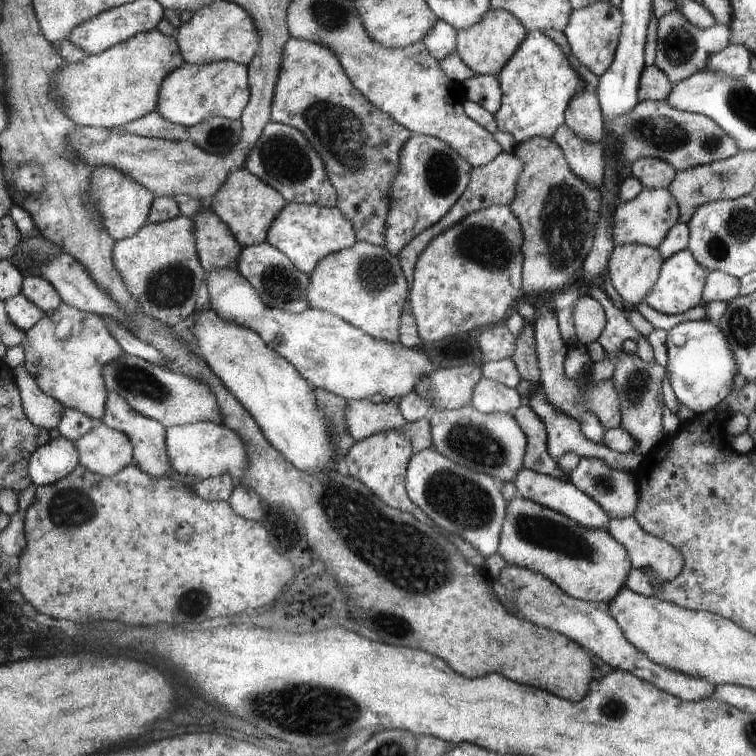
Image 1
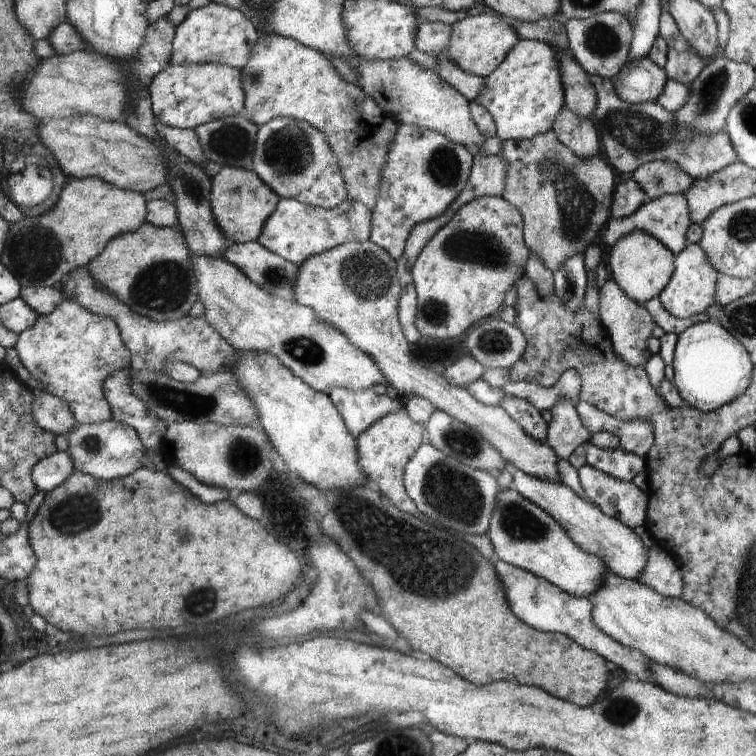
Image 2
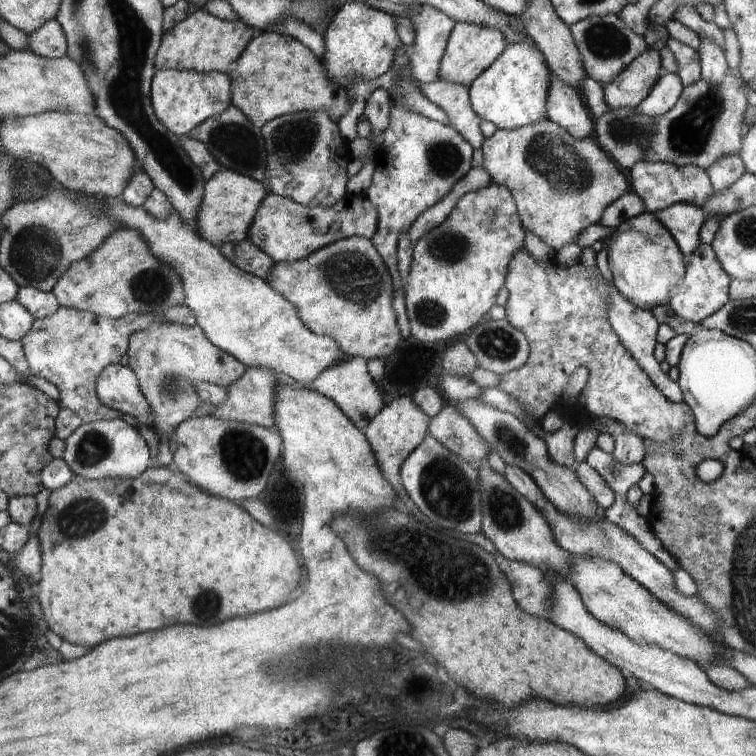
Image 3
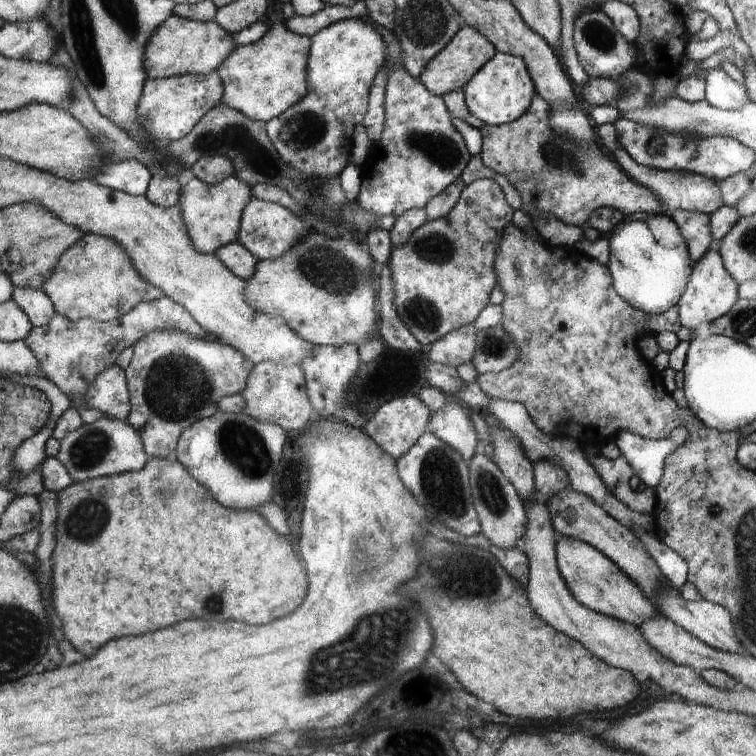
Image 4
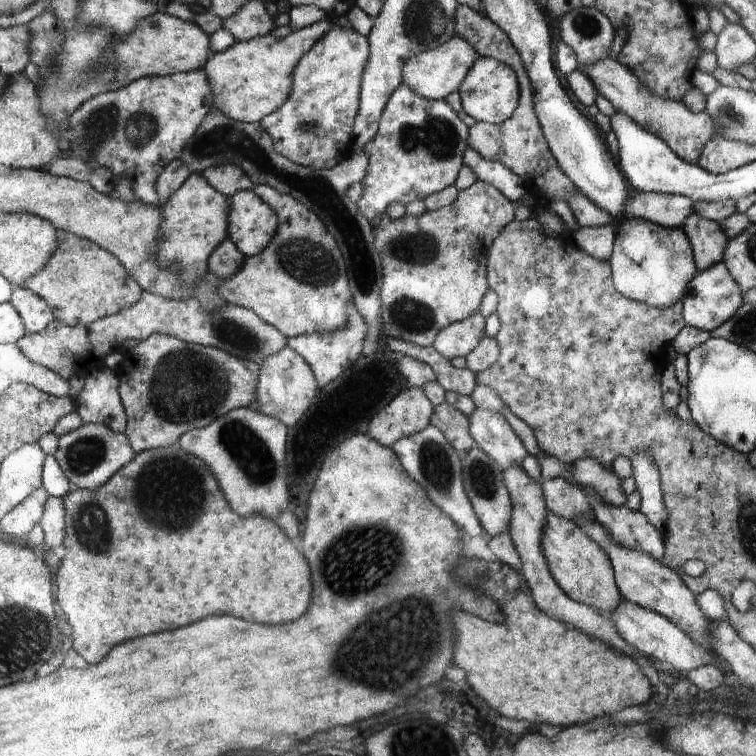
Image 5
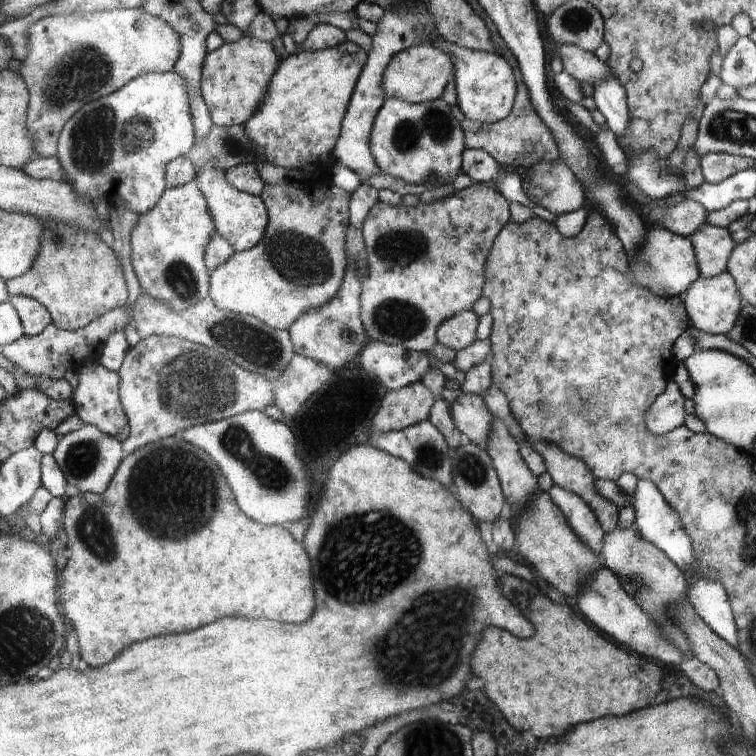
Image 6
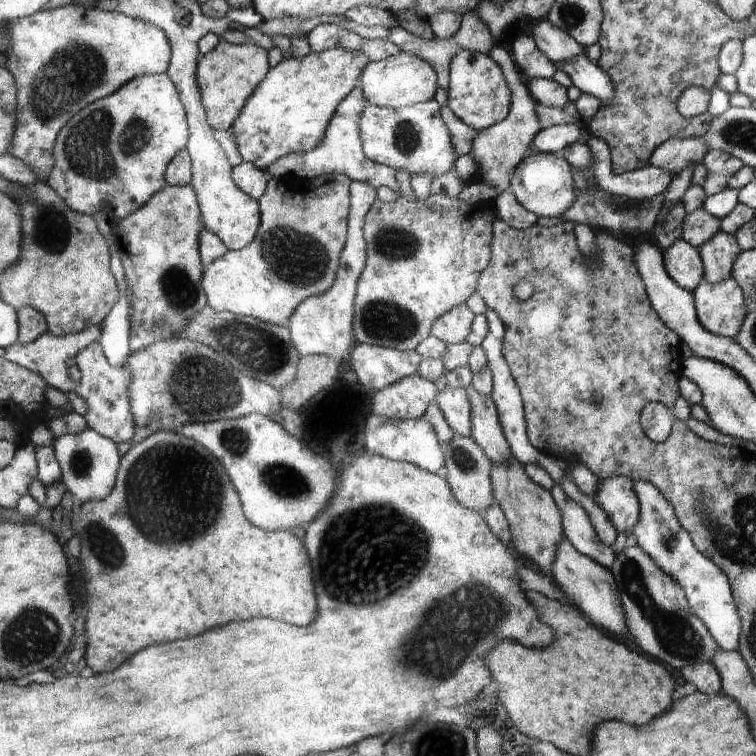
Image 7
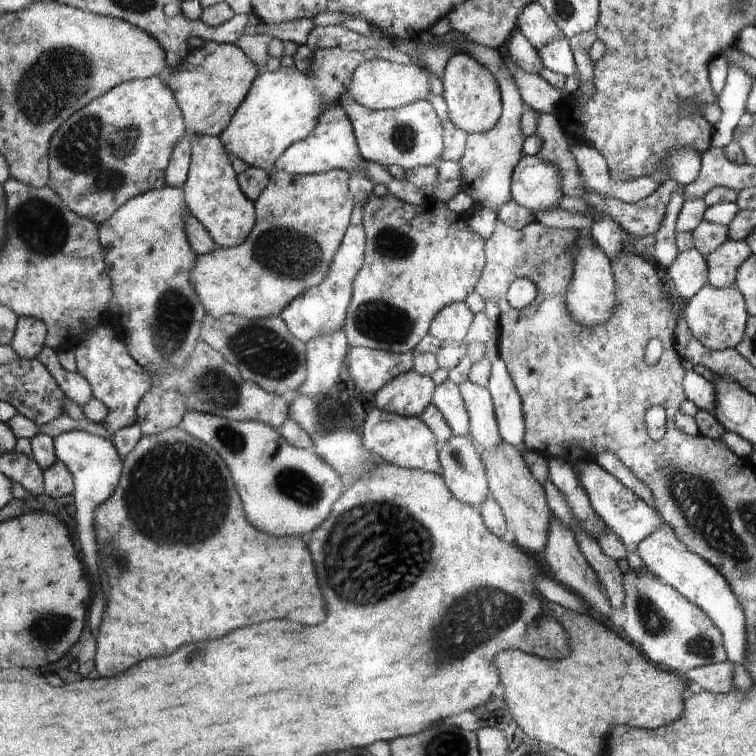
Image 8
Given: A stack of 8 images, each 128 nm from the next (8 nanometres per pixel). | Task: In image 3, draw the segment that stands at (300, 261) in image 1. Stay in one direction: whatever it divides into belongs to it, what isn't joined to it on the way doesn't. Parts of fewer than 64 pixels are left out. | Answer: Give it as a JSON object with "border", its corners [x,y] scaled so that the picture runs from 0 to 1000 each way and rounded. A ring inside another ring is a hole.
{"border":[[[356,255],[328,302],[328,319],[340,323],[362,347],[389,347],[418,335],[427,325],[455,315],[479,312],[492,317],[499,310],[503,288],[499,275],[483,257],[463,255],[437,275],[399,272],[388,262]]]}

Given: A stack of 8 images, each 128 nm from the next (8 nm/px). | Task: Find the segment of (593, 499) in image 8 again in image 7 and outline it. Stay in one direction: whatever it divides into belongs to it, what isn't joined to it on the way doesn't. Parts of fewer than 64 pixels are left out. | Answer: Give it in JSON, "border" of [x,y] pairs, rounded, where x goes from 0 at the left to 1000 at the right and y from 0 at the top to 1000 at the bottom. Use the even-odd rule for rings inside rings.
{"border":[[[832,630],[791,632],[786,659],[810,687],[816,705],[827,705],[833,718],[839,718],[839,696],[847,685],[847,667],[836,634]]]}

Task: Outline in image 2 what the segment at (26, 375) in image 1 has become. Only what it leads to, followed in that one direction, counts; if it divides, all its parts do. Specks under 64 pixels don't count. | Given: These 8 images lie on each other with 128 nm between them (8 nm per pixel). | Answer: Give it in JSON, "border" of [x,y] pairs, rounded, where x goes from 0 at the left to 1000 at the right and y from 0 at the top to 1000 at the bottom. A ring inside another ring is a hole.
{"border":[[[50,513],[42,516],[48,521],[45,548],[49,549],[50,563],[73,575],[83,575],[91,574],[103,562],[87,532],[61,517],[53,519]]]}

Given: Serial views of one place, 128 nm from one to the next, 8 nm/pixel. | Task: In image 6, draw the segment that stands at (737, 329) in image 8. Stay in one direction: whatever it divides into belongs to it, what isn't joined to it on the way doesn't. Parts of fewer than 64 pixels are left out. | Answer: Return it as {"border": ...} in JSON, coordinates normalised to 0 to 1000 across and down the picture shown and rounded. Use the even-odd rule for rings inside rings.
{"border":[[[962,357],[947,366],[925,366],[923,372],[907,384],[902,394],[914,431],[926,437],[926,440],[937,443],[964,442],[976,425],[984,405],[984,397],[975,384],[974,370]]]}

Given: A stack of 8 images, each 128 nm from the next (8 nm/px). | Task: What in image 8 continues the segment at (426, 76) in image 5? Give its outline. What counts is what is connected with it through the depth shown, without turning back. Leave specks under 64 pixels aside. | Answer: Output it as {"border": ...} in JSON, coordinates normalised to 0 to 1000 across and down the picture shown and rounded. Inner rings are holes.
{"border":[[[487,75],[485,81],[474,87],[471,97],[467,99],[462,127],[480,140],[496,147],[532,144],[534,140],[566,130],[570,116],[563,98],[560,95],[561,91],[560,89],[560,93],[556,93],[550,85],[545,83],[532,86],[526,82]]]}

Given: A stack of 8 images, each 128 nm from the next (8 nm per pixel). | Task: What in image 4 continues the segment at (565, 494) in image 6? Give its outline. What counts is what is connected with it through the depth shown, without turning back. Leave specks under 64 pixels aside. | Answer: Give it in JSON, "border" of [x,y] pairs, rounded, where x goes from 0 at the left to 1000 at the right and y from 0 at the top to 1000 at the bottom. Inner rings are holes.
{"border":[[[717,608],[705,615],[709,652],[720,660],[728,661],[735,651],[754,646],[751,627],[743,622],[743,616],[733,608]]]}

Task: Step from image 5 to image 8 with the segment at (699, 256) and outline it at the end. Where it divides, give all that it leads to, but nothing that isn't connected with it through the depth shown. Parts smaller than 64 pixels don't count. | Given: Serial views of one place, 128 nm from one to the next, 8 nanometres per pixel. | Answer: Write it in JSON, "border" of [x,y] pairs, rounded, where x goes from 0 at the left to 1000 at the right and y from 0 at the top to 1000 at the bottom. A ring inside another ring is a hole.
{"border":[[[962,317],[937,340],[937,376],[950,382],[974,377],[979,353],[993,340],[995,328],[985,319]]]}

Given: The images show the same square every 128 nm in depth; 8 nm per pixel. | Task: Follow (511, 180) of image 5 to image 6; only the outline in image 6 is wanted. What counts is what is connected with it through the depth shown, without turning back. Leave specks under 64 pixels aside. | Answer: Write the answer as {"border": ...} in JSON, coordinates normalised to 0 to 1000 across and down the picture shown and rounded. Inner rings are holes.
{"border":[[[616,194],[610,210],[610,228],[619,231],[626,242],[652,245],[675,269],[701,275],[717,291],[730,296],[735,294],[737,284],[697,259],[690,235],[671,226],[646,201]]]}

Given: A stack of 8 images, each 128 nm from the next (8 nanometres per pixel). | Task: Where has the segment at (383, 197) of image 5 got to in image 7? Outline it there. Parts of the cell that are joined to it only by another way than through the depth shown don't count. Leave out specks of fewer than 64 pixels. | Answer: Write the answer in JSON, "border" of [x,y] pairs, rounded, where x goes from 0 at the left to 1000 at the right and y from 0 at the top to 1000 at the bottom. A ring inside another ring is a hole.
{"border":[[[574,131],[526,144],[487,138],[478,159],[478,177],[488,212],[544,233],[556,230],[565,238],[597,228],[606,209],[598,179],[583,156],[583,140]]]}

